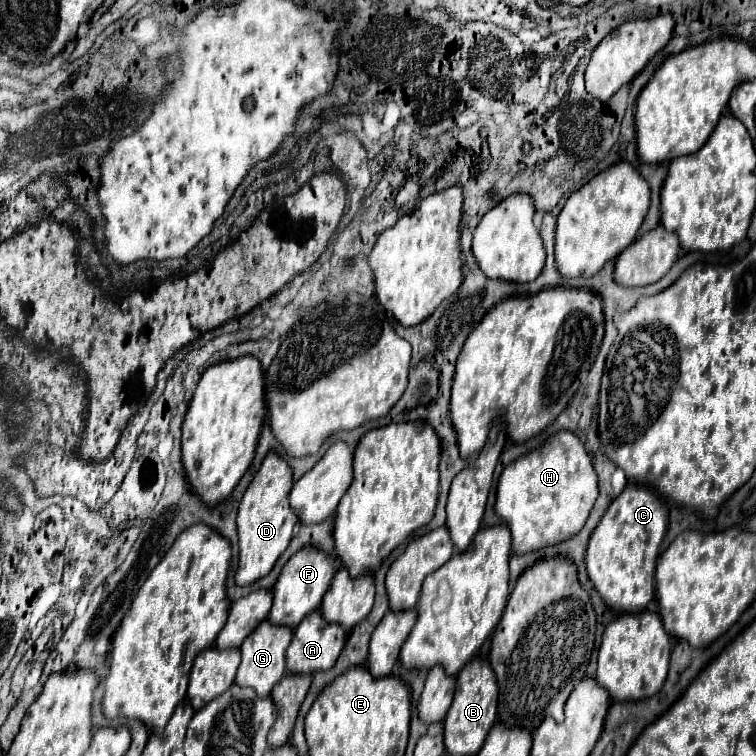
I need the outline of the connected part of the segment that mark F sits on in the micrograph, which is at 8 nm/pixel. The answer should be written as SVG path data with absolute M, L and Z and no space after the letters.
M304 547L298 553L294 553L288 559L288 563L282 567L282 573L272 589L274 603L272 603L268 621L272 625L294 629L310 611L316 611L320 607L322 597L328 591L332 577L334 577L334 565L324 551L316 547Z

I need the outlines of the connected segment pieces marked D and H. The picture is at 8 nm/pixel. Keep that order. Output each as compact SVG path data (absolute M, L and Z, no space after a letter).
M268 453L238 507L240 553L238 569L234 573L236 585L250 585L266 577L272 571L278 557L286 551L294 533L294 525L298 523L298 517L290 511L288 505L288 493L292 489L292 483L292 471L286 465L286 461L280 459L276 453Z
M570 431L558 433L558 445L548 455L538 455L536 451L512 461L500 475L498 487L496 487L496 503L494 511L508 523L512 531L512 553L514 555L526 555L534 553L542 547L558 545L570 537L574 537L586 523L590 509L598 497L598 481L596 471L592 467L590 455L584 449L584 443L578 439L578 435Z

